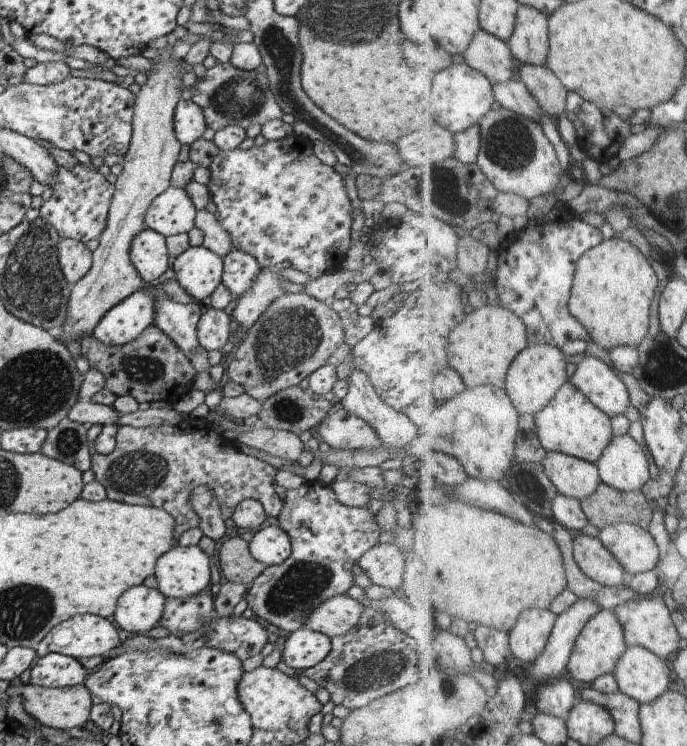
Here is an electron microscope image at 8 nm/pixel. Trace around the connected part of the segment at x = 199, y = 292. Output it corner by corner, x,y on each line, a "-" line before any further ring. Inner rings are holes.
200,245
188,247
172,264
177,283
199,302
222,282
223,258

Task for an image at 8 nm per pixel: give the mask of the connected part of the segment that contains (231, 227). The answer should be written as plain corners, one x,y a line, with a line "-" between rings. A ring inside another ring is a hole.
288,135
247,150
238,147
218,151
208,166
206,186
211,201
216,204
217,212
214,214
232,239
234,249
250,254
262,269
287,265
316,279
326,272
338,270
346,261
351,248
350,231
354,215
342,175
322,163
314,155
311,145
302,143
303,140
296,135

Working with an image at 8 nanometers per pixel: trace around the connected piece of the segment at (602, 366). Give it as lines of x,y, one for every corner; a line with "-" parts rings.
586,357
579,364
572,381
604,412
613,418
626,414
632,406
632,394
628,384
618,376
614,367
604,360

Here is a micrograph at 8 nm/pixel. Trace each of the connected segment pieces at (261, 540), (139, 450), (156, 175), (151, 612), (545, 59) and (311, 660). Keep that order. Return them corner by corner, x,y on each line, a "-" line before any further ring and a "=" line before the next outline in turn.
268,526
254,534
249,543
252,557
266,567
285,562
291,554
291,541
280,526
=
188,416
186,420
174,426
120,425
114,450
107,455
101,455
92,446
91,458
90,469
94,472
95,480
104,486
108,499
129,505
155,506
173,516
175,521
173,538
176,544
182,532
199,524
198,519
194,518
190,502
192,491
196,487
205,486
213,492
214,498
219,502
224,520
231,518
236,506
246,499
260,502
267,517
277,518
283,508
283,500
277,496
274,488
274,478
278,472
276,467
245,453
236,443
227,439
223,433
219,433
206,418
=
158,56
155,60
154,68
150,70
150,76
147,76
146,84
142,85
140,92
136,93
136,102
134,103
134,116
132,116
132,136
128,147
128,152
122,159
122,174
117,176
114,185
115,191
110,200
109,215
107,218
105,229
100,235
100,245
93,252
93,265
90,270
78,282
71,287
71,295
67,310
67,319
59,328
59,332
52,331
57,341
65,345
62,340
70,338
77,340
83,338
86,333
92,333
98,326
100,319
120,301
130,296
134,291
141,288
143,280
138,274
136,267
132,264
129,250
132,239
144,228
144,215
151,202
162,194
171,185
171,172
178,162
178,152
182,144
176,140
173,127
173,112
181,99
182,74
186,72
180,66
179,61
182,58
174,59
172,56
=
131,586
117,598
111,620
123,634
150,630
157,626
165,598
157,588
=
524,5
519,12
518,28
509,42
518,61
524,65
549,66
551,55
551,15
=
304,627
287,635
283,659
288,667
301,674
324,660
330,650
328,636

